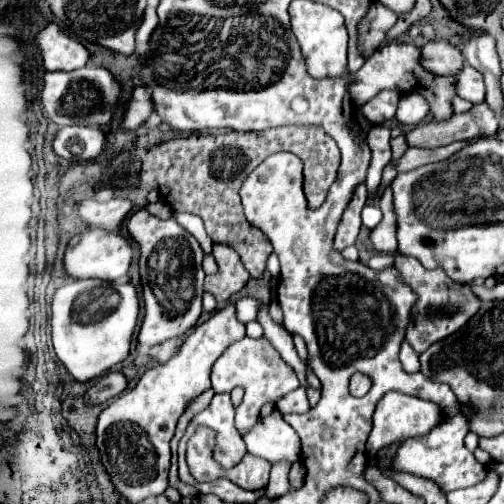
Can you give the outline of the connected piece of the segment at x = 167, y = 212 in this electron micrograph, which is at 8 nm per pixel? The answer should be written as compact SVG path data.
M164 202L148 204L144 210L146 210L146 212L150 212L152 216L156 214L156 218L170 218L170 216L172 216L172 208L168 208L168 204L164 204Z

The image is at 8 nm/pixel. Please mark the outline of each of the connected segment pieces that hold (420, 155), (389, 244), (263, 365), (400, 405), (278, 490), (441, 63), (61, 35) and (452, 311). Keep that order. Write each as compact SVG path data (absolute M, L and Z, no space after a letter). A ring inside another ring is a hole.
M456 142L456 144L448 144L448 146L440 146L440 148L432 148L432 150L424 150L424 148L408 148L404 152L404 156L400 160L392 160L392 164L396 166L398 172L410 172L418 166L430 164L430 162L440 162L446 160L448 156L452 156L456 150L464 148L464 144L468 142Z
M386 188L378 206L380 206L384 218L370 232L370 242L378 252L396 254L396 250L398 250L398 246L396 246L396 216L392 212L392 192L390 192L390 188Z
M246 336L244 340L228 346L212 366L214 392L230 392L234 386L244 388L244 400L236 408L236 428L244 434L258 422L258 412L264 404L276 404L282 396L299 387L299 380L266 338L252 339Z
M396 390L386 392L384 398L378 402L376 412L374 412L374 426L372 426L372 432L370 432L368 442L366 442L366 454L368 454L368 458L374 458L374 454L380 448L390 446L394 442L402 442L402 440L412 438L412 436L422 436L428 430L432 430L436 424L440 424L442 420L444 420L444 414L438 410L436 404L402 394L402 392L396 392Z
M274 462L272 464L272 472L270 472L270 482L266 486L266 498L278 498L282 494L290 494L292 486L288 482L288 470L290 470L292 462Z
M434 40L420 48L420 64L432 74L454 74L462 68L462 52L444 40Z
M48 24L44 30L40 30L34 38L36 46L40 48L40 64L44 70L76 70L86 66L88 62L88 50L72 40L58 24Z
M396 254L394 266L400 270L402 280L408 286L412 286L412 290L416 290L418 294L418 304L416 308L412 308L412 316L410 316L412 320L406 332L406 340L416 354L426 352L426 348L430 348L434 342L444 340L452 332L460 330L478 312L480 300L472 294L472 290L464 284L456 284L454 280L450 280L440 268L426 270L416 258L402 256L402 254Z

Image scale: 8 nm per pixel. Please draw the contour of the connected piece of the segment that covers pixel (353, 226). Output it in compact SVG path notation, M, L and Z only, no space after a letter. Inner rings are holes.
M360 184L354 194L352 194L352 200L348 202L344 214L342 214L342 220L338 224L338 232L336 232L336 238L334 238L334 246L338 250L344 250L346 246L352 246L356 236L358 236L358 230L362 226L360 222L360 210L364 208L364 202L366 202L366 184Z

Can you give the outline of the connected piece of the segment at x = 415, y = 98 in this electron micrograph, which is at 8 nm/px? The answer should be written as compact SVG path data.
M404 94L400 98L398 104L398 112L396 112L396 120L404 126L416 126L420 124L426 114L430 112L430 104L424 96L420 94Z

